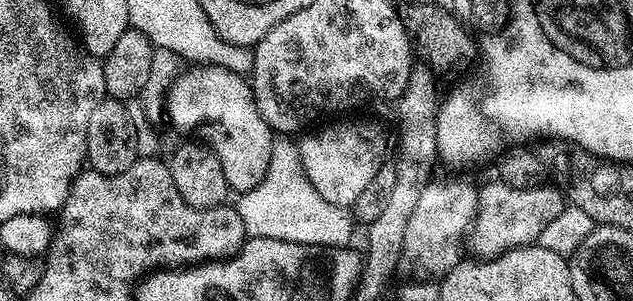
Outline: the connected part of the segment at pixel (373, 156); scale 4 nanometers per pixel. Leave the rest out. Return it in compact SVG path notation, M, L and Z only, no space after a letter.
M354 120L351 124L330 124L313 132L297 141L304 174L308 174L308 182L316 186L320 198L349 209L387 159L386 132L380 125L365 124L362 120Z

